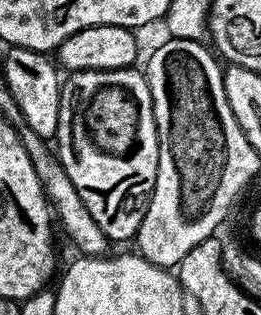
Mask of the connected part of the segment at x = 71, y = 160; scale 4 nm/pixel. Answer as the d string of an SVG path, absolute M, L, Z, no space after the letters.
M134 66L70 72L60 89L57 158L109 241L134 240L157 181L159 134L146 74Z

